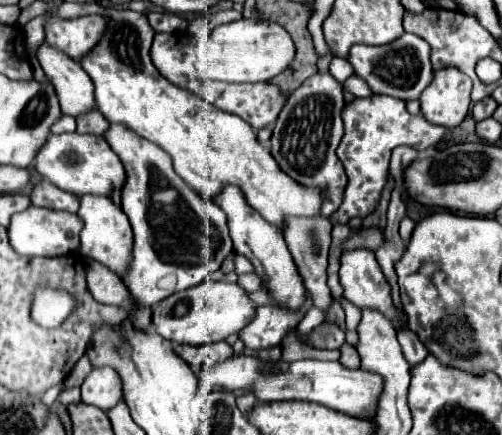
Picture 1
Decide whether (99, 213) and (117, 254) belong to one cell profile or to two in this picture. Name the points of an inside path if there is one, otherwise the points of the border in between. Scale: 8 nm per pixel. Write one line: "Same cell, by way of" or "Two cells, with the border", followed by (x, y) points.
Same cell, by way of (112, 245)

